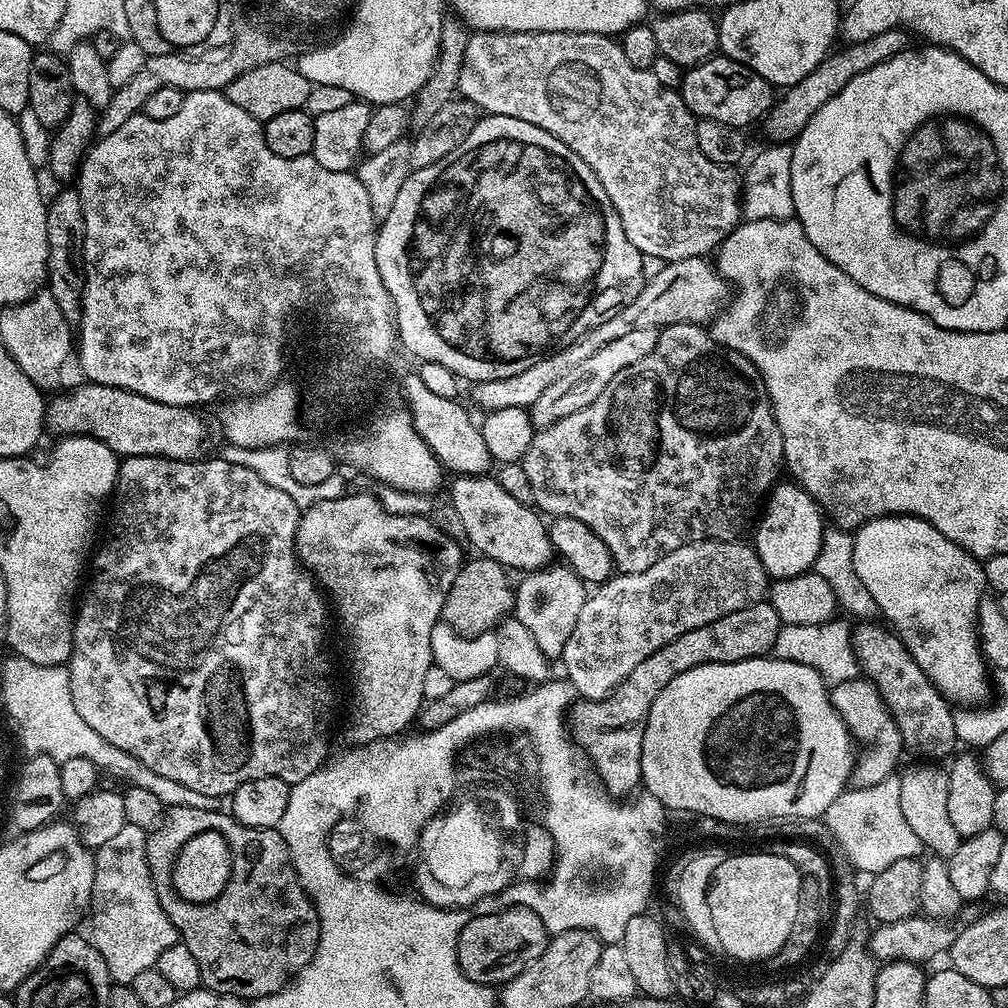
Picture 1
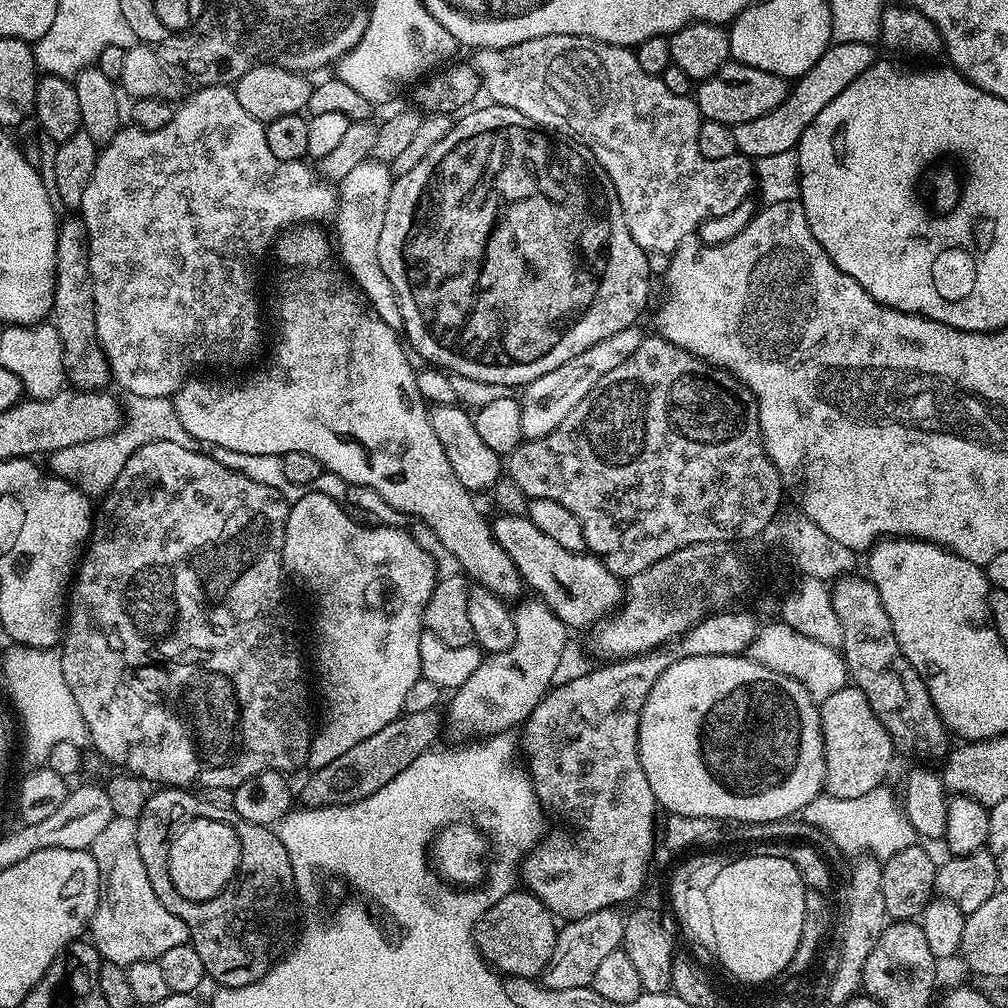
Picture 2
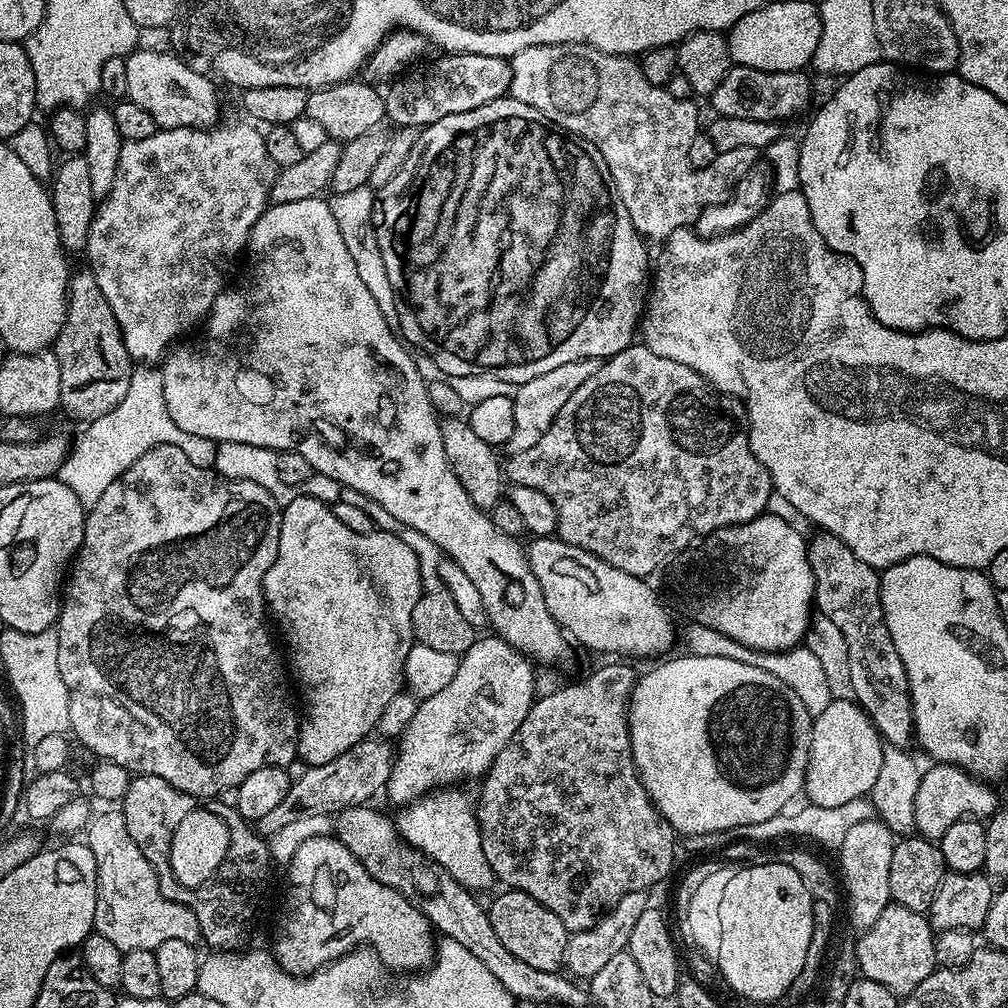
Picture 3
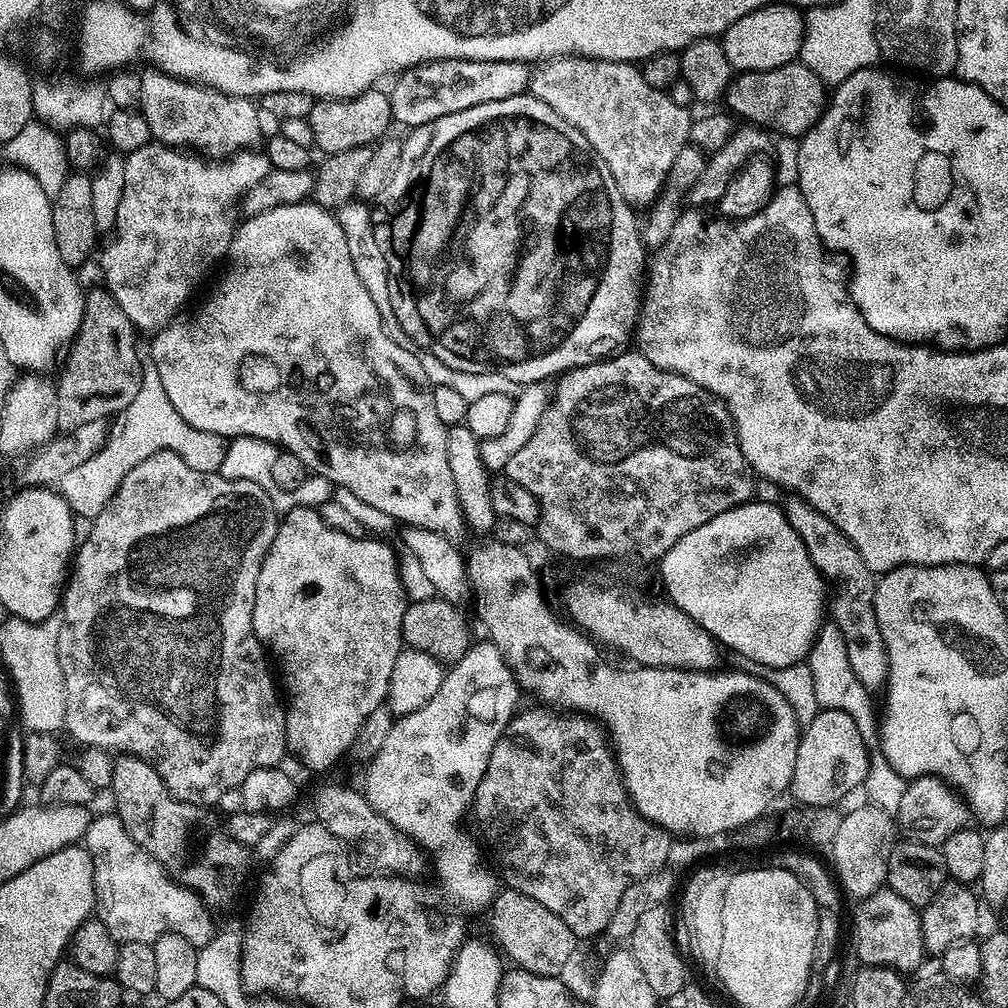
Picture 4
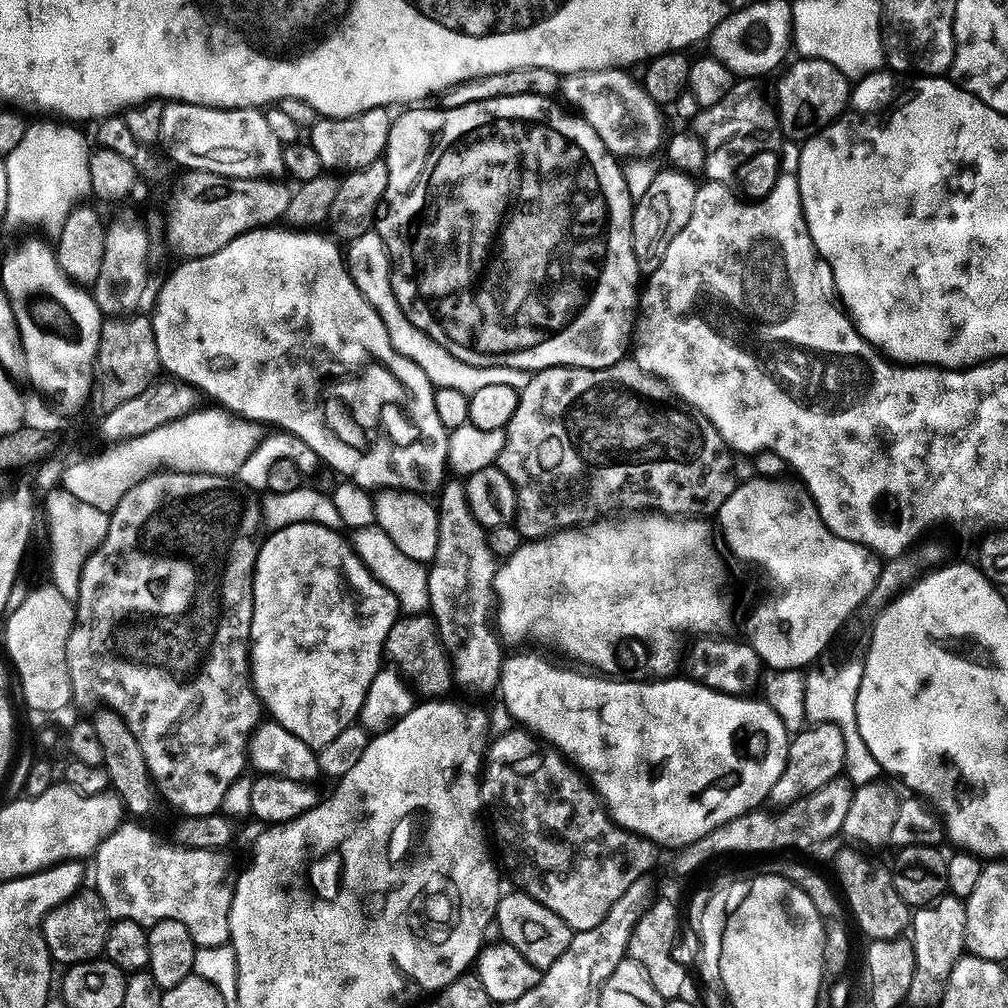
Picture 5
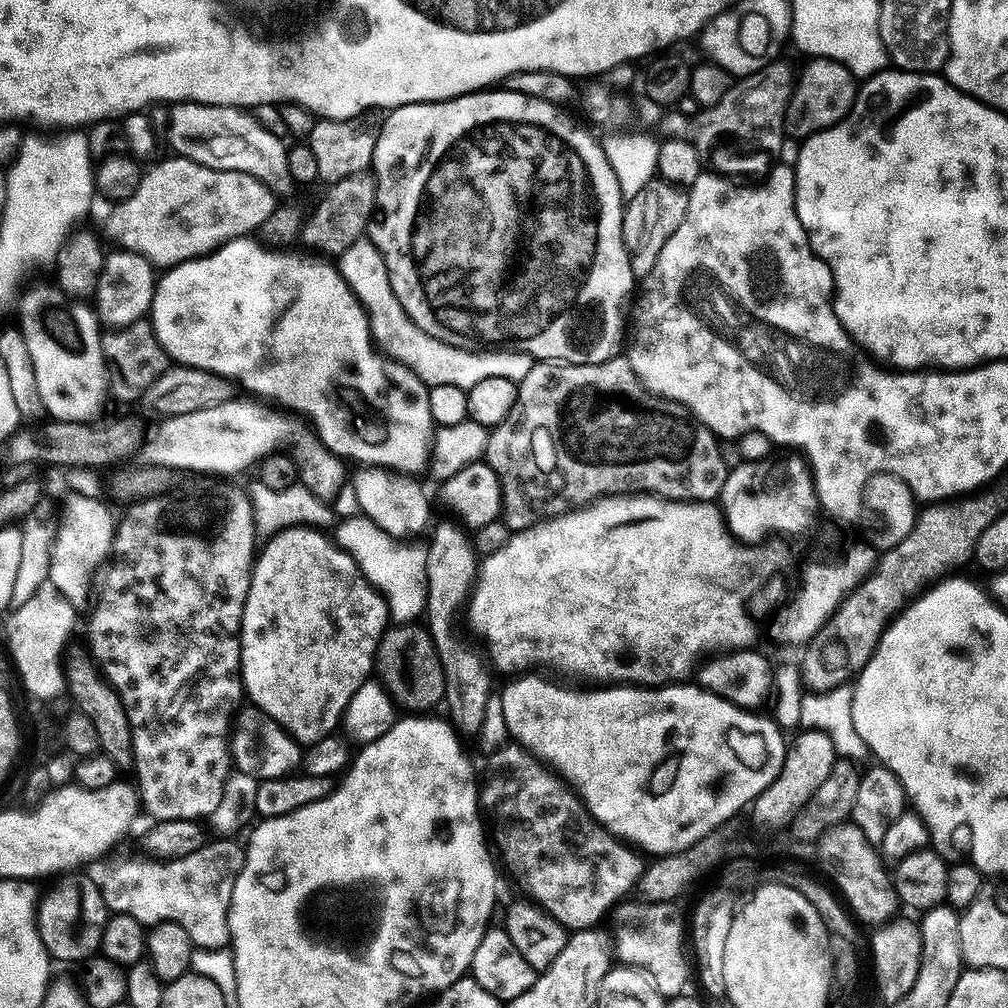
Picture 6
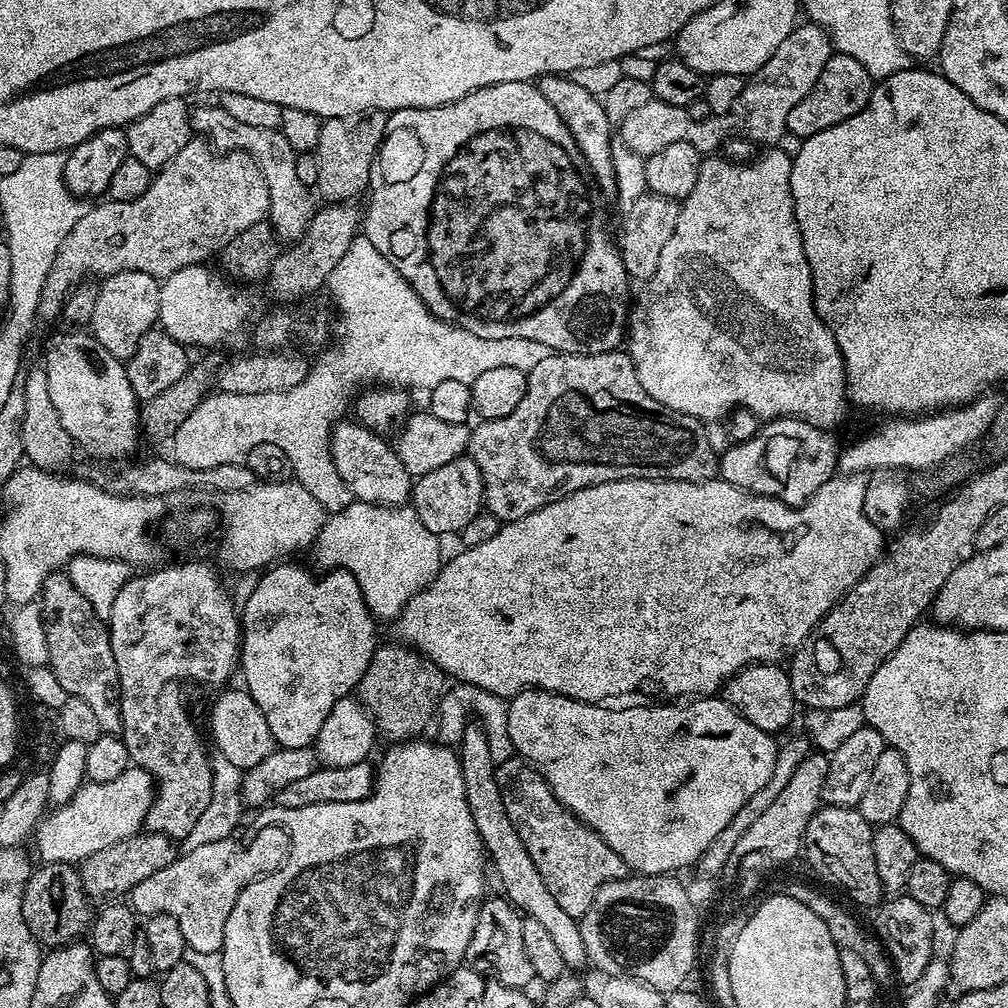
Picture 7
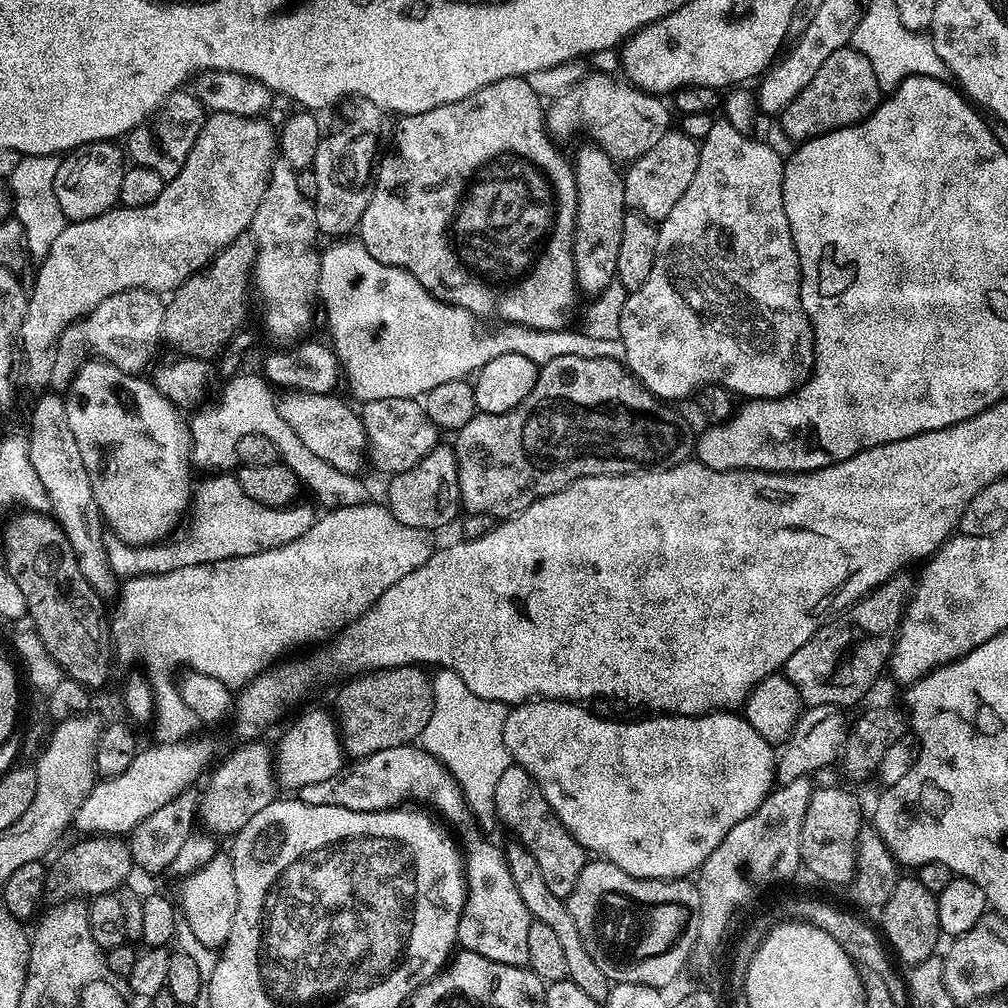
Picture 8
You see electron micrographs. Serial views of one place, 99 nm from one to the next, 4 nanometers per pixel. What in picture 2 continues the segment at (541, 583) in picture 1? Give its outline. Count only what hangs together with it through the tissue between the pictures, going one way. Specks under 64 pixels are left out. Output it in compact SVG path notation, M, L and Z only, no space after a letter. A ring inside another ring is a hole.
M543 602L524 604L518 608L518 639L516 645L509 652L493 652L481 659L478 670L462 682L462 686L451 693L452 701L448 704L446 724L453 728L460 736L468 738L491 738L501 734L511 733L511 728L519 729L527 720L528 715L536 709L538 702L553 687L554 669L562 658L562 650L570 642L570 629L554 615L548 605Z

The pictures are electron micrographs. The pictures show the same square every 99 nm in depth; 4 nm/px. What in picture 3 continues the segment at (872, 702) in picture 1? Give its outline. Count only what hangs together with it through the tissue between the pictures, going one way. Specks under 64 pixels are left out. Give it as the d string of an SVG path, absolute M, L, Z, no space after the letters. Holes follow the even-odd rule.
M832 699L812 721L810 758L804 779L803 795L809 805L822 807L843 806L872 791L884 765L885 741L863 708L851 700Z

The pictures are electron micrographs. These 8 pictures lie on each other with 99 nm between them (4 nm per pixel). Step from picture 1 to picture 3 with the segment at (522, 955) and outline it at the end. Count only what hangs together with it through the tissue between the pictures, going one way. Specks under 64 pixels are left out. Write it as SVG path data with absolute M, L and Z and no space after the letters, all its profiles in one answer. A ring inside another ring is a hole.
M504 890L493 904L487 905L490 926L494 934L498 934L498 942L514 954L514 958L522 958L534 970L546 970L547 972L560 972L564 964L564 955L568 946L568 927L542 902L530 898L530 894L515 890Z

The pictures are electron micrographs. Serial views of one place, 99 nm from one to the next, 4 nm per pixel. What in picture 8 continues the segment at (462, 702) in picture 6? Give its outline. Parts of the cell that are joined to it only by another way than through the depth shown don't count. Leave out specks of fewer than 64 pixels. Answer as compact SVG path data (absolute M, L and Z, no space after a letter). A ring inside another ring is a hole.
M512 842L509 848L505 847L503 853L510 868L510 878L514 878L514 886L517 888L522 902L526 902L526 910L530 910L533 920L550 926L550 930L554 930L554 935L559 939L566 957L568 979L574 982L574 986L578 986L578 990L590 994L590 998L601 1002L607 1000L610 982L606 978L606 974L602 974L602 970L598 970L594 958L590 958L590 953L586 951L586 946L582 942L582 934L578 934L578 926L574 926L574 918L570 914L567 903L546 886L546 881L542 878L542 870L538 867L534 854L530 854L530 850L526 850L526 846L522 846L518 842Z

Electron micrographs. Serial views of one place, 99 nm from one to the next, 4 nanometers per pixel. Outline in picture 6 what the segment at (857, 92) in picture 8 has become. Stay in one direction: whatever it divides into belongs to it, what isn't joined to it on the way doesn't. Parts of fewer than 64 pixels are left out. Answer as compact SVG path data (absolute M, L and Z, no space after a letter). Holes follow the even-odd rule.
M812 58L807 63L801 72L799 69L784 115L784 131L789 137L807 138L834 126L848 114L856 101L858 80L846 65L823 58Z

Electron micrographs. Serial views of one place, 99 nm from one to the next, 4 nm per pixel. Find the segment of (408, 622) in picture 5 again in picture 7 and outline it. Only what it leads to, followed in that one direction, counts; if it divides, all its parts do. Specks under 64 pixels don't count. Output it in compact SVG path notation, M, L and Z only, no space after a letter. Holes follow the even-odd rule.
M381 643L377 647L376 653L370 658L368 672L358 685L358 699L364 705L365 712L371 716L376 724L377 733L381 737L389 736L392 742L407 742L413 738L419 737L420 732L428 723L433 723L440 707L440 697L446 691L446 677L442 671L429 656L424 656L417 652L415 648L403 643L396 644Z

